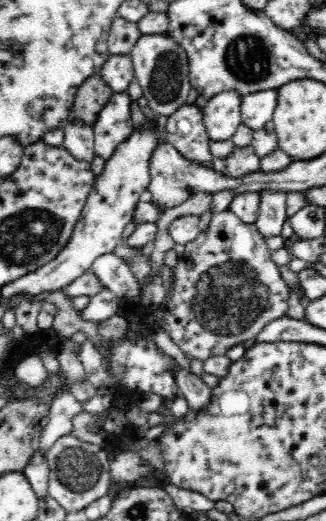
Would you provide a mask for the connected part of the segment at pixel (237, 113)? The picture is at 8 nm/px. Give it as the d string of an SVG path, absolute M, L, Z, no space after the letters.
M233 91L218 93L208 100L203 121L212 142L229 141L241 125L241 99Z

